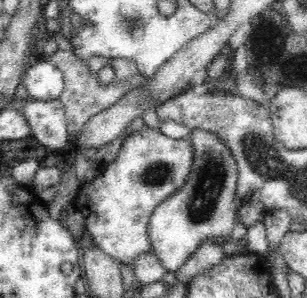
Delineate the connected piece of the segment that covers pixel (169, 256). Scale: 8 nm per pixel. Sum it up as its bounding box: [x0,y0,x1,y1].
[148,128,239,272]

